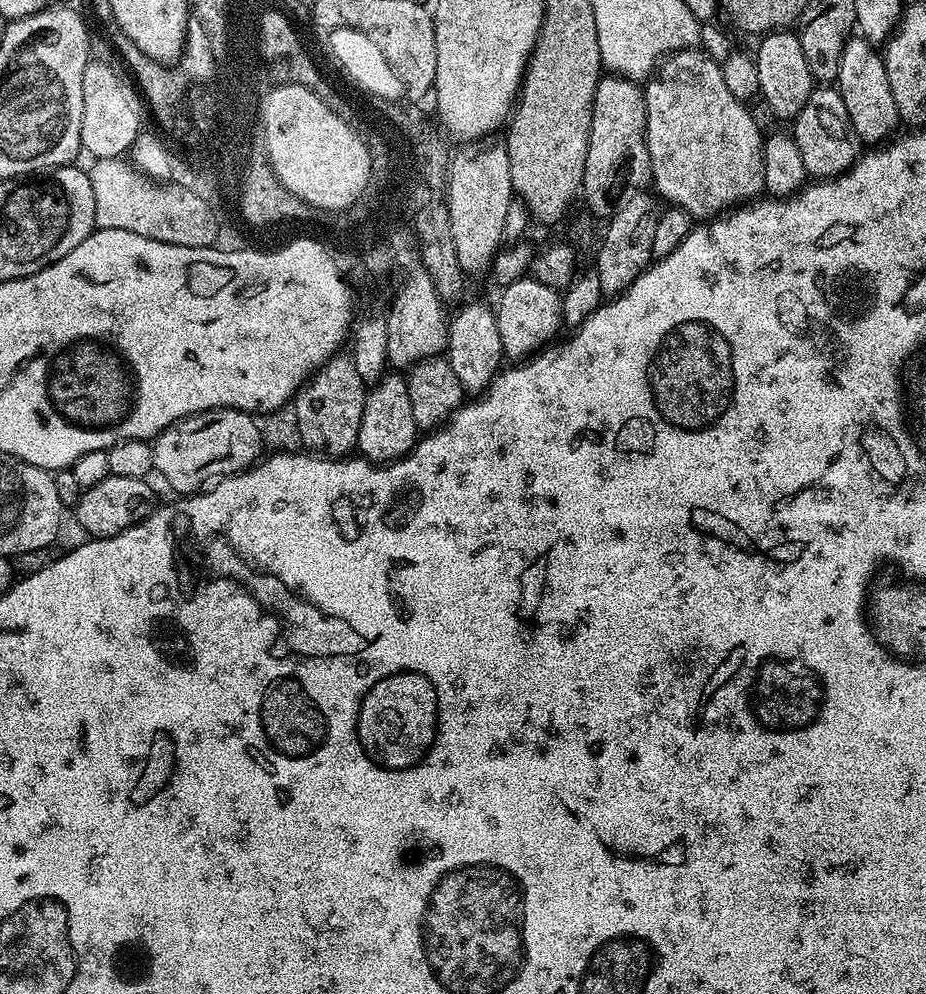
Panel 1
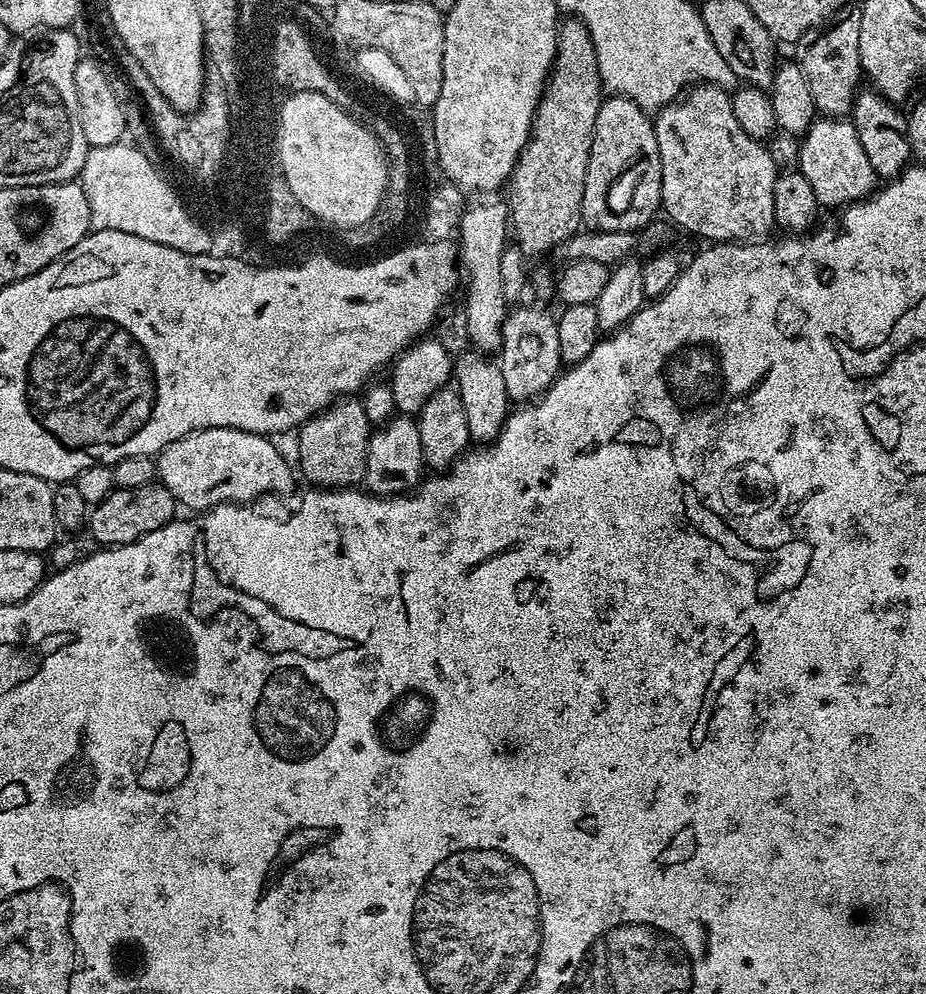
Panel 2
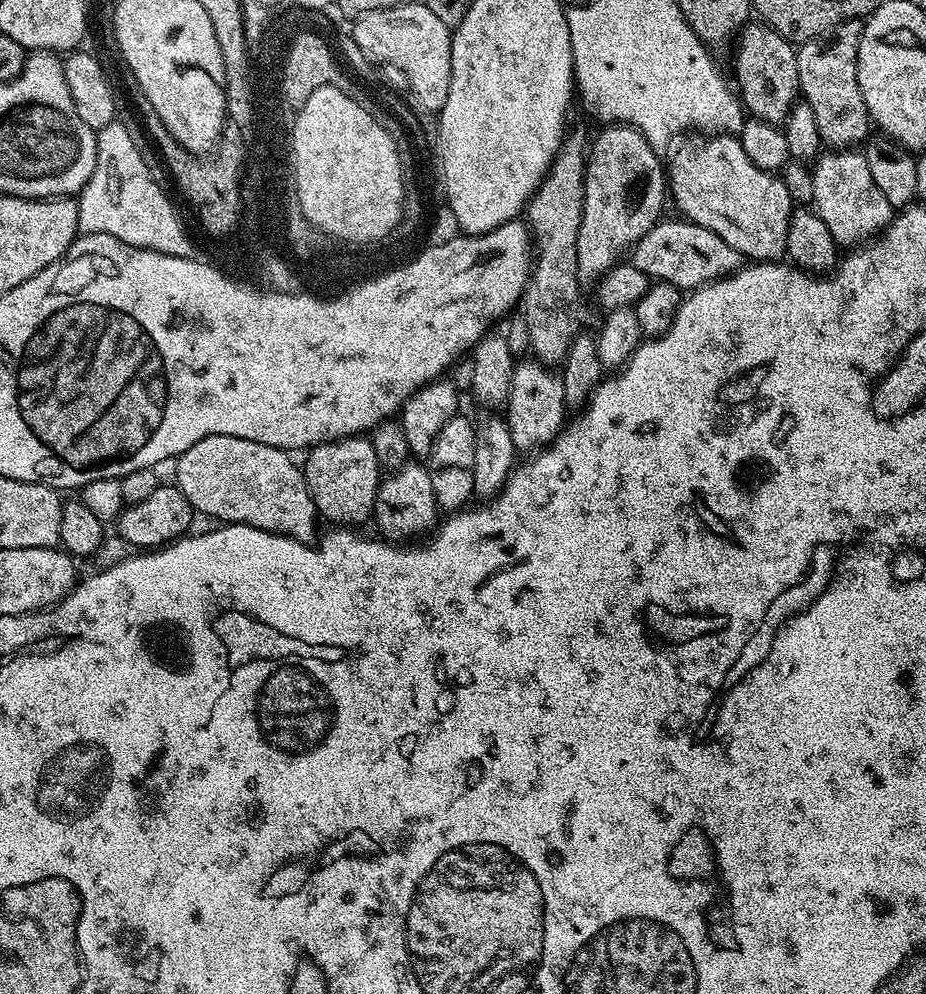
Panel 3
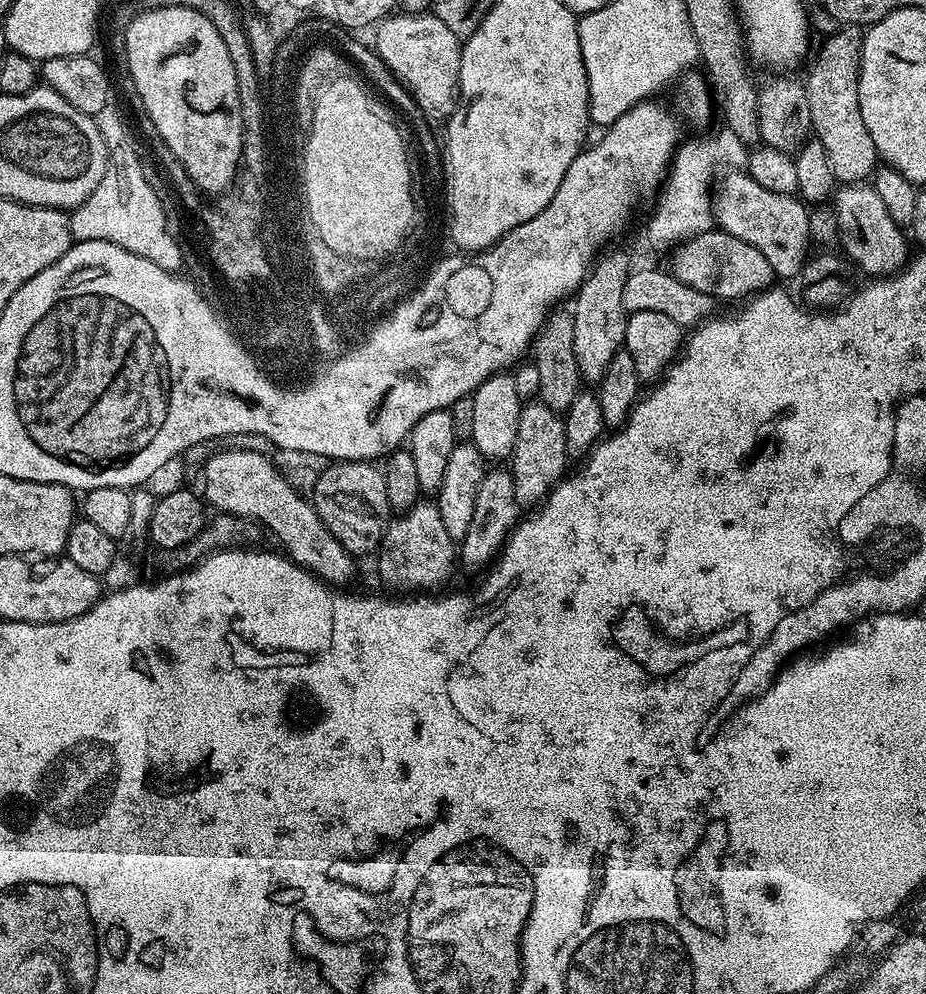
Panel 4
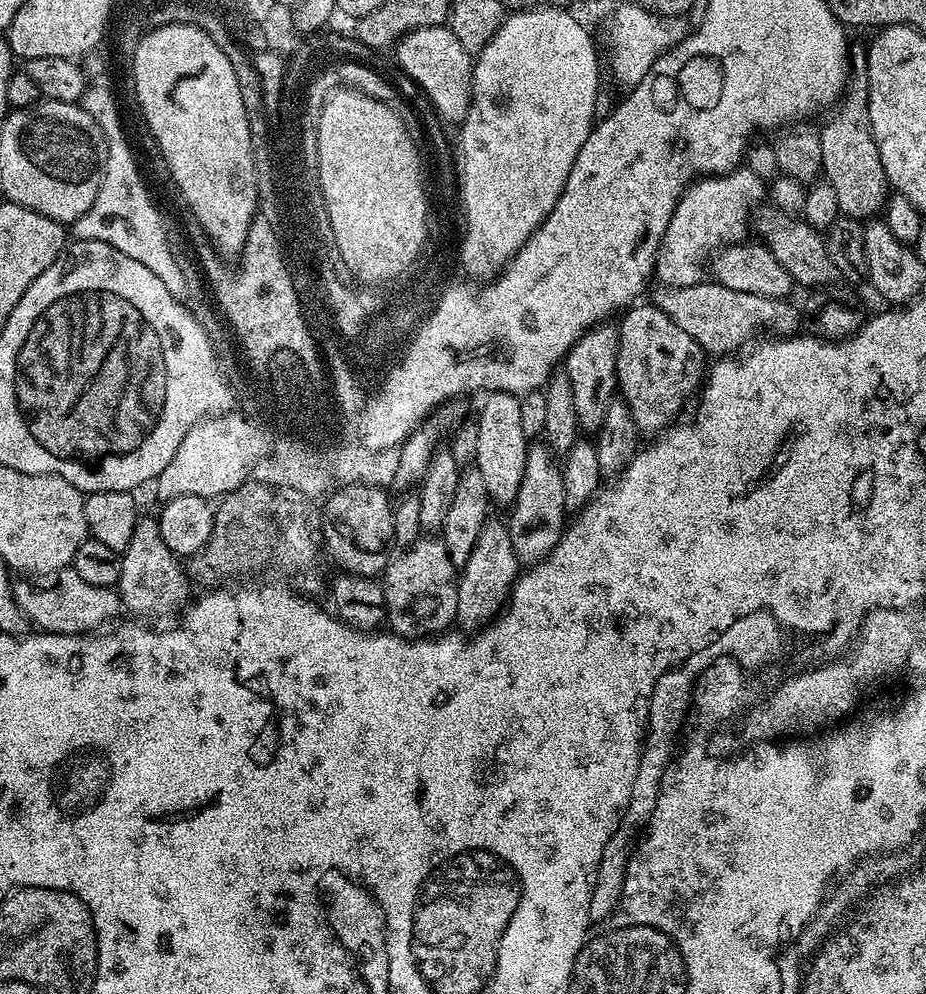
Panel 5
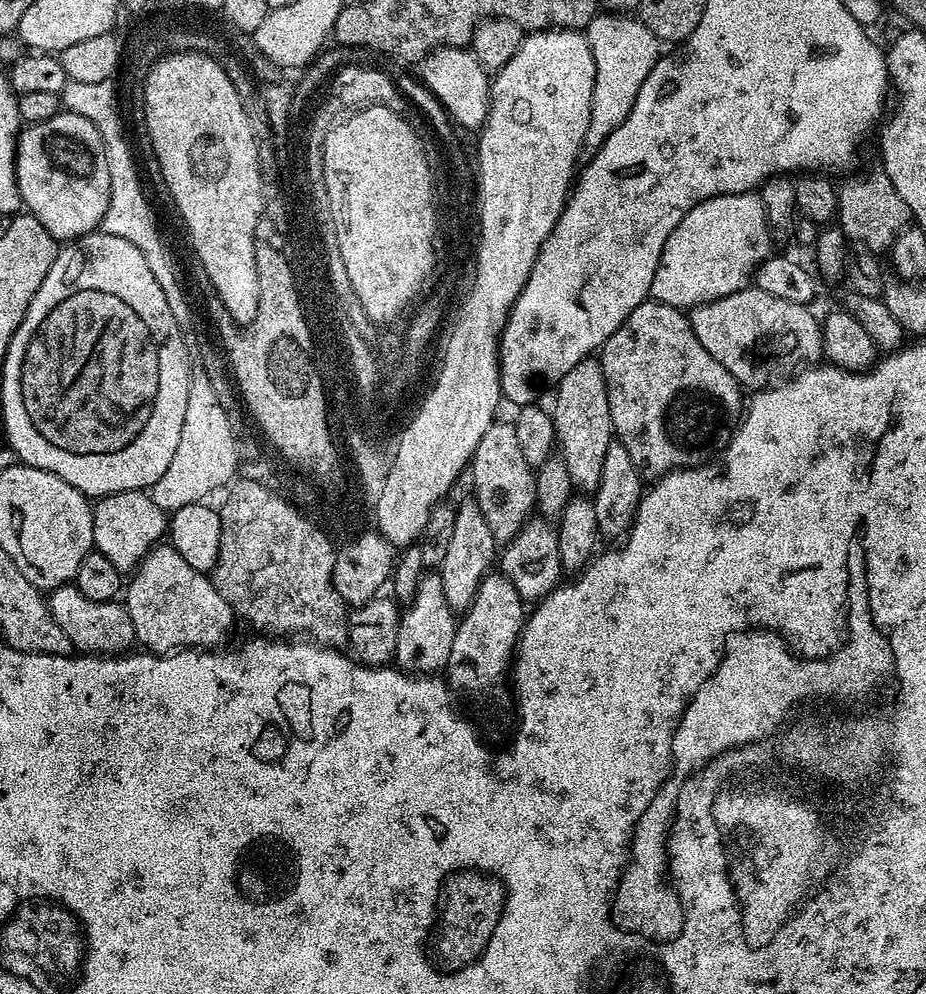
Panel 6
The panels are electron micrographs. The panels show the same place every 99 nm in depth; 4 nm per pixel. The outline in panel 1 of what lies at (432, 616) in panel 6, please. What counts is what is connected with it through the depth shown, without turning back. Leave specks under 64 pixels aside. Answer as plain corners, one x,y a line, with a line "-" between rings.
389,371
377,384
367,389
366,406
362,410
362,426
358,426
356,448
359,455
373,464
390,464
407,456
416,445
418,429
414,410
410,407
408,381
399,371

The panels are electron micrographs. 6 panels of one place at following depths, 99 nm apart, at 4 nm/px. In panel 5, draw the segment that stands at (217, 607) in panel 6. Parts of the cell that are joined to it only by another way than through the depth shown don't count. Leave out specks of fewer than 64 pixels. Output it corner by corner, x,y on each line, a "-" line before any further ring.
137,515
134,534
120,557
118,591
121,605
127,611
129,608
136,618
172,615
175,617
189,603
188,588
190,581
185,572
185,565
172,553
170,546
162,542
159,519
155,515

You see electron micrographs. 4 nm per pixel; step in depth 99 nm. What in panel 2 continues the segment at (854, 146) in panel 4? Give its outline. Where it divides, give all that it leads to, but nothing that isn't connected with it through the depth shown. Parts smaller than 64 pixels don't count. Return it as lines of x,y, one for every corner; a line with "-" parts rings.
849,6
837,12
831,20
806,30
806,34
802,34
802,38
794,45
795,59
802,74
806,74
810,94
814,94
814,106
821,117
844,118
852,111
852,103
862,84
858,30
862,30
859,7

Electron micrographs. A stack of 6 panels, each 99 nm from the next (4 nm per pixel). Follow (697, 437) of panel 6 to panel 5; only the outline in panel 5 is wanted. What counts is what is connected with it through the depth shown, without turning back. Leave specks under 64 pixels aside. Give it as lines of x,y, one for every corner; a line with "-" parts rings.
651,302
637,303
629,307
623,316
624,321
619,321
618,324
620,329
618,370
616,371
618,392
626,402
626,406
630,406
630,414
634,414
636,429
641,434
648,434
648,432
659,434
679,417
676,415
683,410
684,403
691,396
693,399
699,393
706,379
706,363
704,364
706,353
698,346
698,342
694,342
694,338
690,338
690,334
686,334
686,330
682,330

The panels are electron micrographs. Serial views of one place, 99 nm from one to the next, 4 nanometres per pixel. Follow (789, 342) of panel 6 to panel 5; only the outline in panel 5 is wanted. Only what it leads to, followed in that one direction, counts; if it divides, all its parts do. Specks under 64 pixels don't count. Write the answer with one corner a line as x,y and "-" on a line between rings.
701,282
694,286
678,286
677,288
660,286
657,289
657,292
650,296
651,303
655,304
658,310
662,310
662,314
669,316
682,330
686,330
686,334
690,334
690,338
694,338
694,342
698,342
698,346
703,348
705,353
712,355
713,352
713,357
716,358
739,353
741,351
739,348
751,336
756,336
759,332
768,332
764,334
771,334
776,338
787,338
793,335
802,324
801,313
797,309
795,312
788,305
787,299
775,300
762,298
758,294
742,294
738,290
730,290
730,286
722,286
715,282

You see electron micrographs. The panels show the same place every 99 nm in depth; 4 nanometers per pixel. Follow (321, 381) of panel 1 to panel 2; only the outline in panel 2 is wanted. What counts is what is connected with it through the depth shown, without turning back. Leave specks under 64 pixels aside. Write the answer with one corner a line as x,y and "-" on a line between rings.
337,398
329,408
324,408
318,415
310,417
300,425
296,440
296,456
300,459
298,472
309,480
309,485
318,488
350,488
359,485
366,474
366,450
368,439
372,437
374,426
366,418
364,401
360,398

